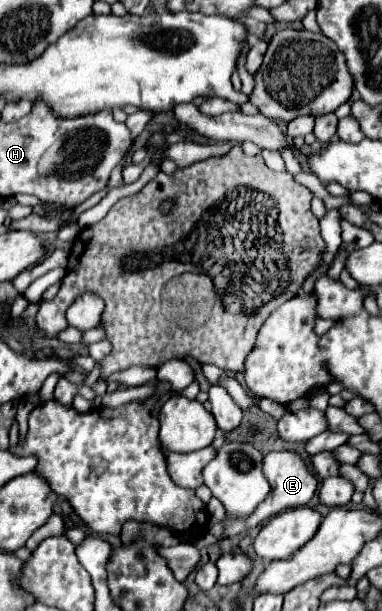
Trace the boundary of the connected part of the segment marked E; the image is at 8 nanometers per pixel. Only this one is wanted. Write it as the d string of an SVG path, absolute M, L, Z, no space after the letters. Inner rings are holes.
M271 452L271 454L267 454L267 456L263 458L263 476L267 478L271 490L269 490L267 498L255 508L255 512L249 514L249 516L245 516L245 518L241 518L241 516L229 516L229 518L225 520L225 530L223 530L221 538L217 540L215 536L207 534L207 536L203 536L203 538L197 542L199 548L209 546L209 544L215 544L215 542L221 542L221 540L231 538L231 536L247 534L249 530L253 530L255 526L259 526L259 524L265 522L267 518L283 512L283 510L287 510L287 508L305 506L305 504L313 498L313 494L315 494L315 490L317 490L317 478L307 470L307 466L303 464L303 460L301 460L297 454L293 454L293 452Z

